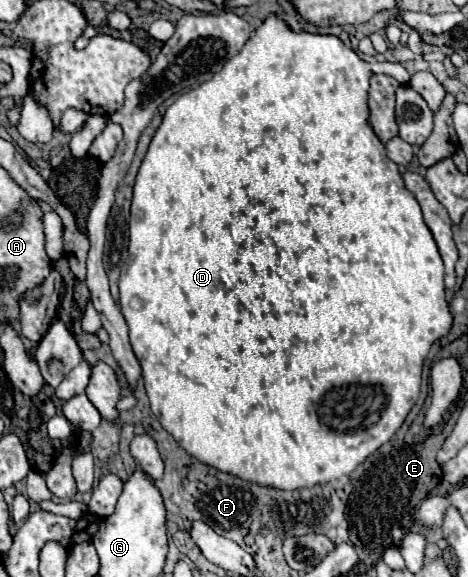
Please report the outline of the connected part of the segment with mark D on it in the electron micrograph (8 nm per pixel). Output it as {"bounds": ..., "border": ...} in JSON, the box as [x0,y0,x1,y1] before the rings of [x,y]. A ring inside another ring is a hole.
{"bounds":[120,16,452,490],"border":[[[268,16],[264,24],[254,32],[254,36],[244,44],[244,48],[230,58],[224,68],[210,78],[208,82],[200,84],[198,88],[182,94],[166,112],[162,118],[160,128],[156,130],[150,148],[140,164],[140,170],[136,174],[134,182],[134,196],[132,196],[132,210],[130,210],[130,248],[126,264],[122,266],[120,274],[120,308],[130,328],[130,344],[132,350],[142,366],[142,378],[144,388],[150,398],[150,408],[160,420],[160,424],[174,436],[174,440],[188,450],[196,460],[228,474],[236,474],[238,478],[244,478],[246,482],[258,484],[258,486],[272,486],[278,490],[298,490],[298,488],[312,488],[316,484],[324,484],[330,480],[338,480],[352,470],[356,470],[370,454],[374,454],[382,444],[386,444],[402,426],[404,418],[416,404],[420,396],[420,374],[424,366],[424,358],[430,352],[430,346],[448,334],[452,326],[450,308],[444,296],[444,264],[438,252],[438,246],[432,238],[432,232],[422,220],[420,206],[416,198],[404,188],[402,176],[398,166],[386,156],[384,144],[374,134],[370,122],[368,122],[368,80],[370,76],[378,72],[378,64],[370,64],[358,58],[358,54],[350,48],[346,48],[336,36],[322,36],[322,34],[308,34],[308,32],[292,32],[284,22],[280,22],[276,16]],[[344,386],[378,386],[372,388],[372,396],[324,396],[328,392],[334,392]]]}

